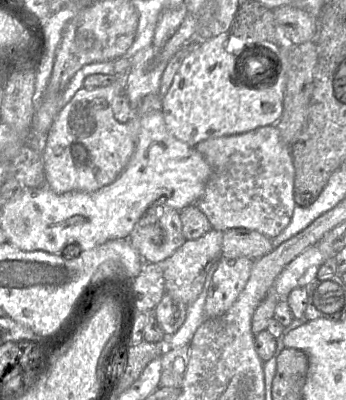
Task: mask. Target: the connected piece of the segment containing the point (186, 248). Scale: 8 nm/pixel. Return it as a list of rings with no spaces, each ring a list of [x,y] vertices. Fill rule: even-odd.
[[[212,229],[196,240],[186,240],[170,257],[160,264],[165,280],[165,292],[187,306],[201,294],[211,266],[223,257],[222,240],[224,232]]]

